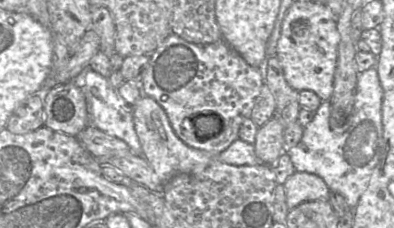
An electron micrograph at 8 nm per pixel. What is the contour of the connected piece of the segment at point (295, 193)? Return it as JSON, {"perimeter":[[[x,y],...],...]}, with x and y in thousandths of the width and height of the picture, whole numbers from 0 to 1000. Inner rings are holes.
{"perimeter":[[[749,750],[718,816],[734,921],[777,882],[835,877],[840,851],[815,776],[779,754]]]}

